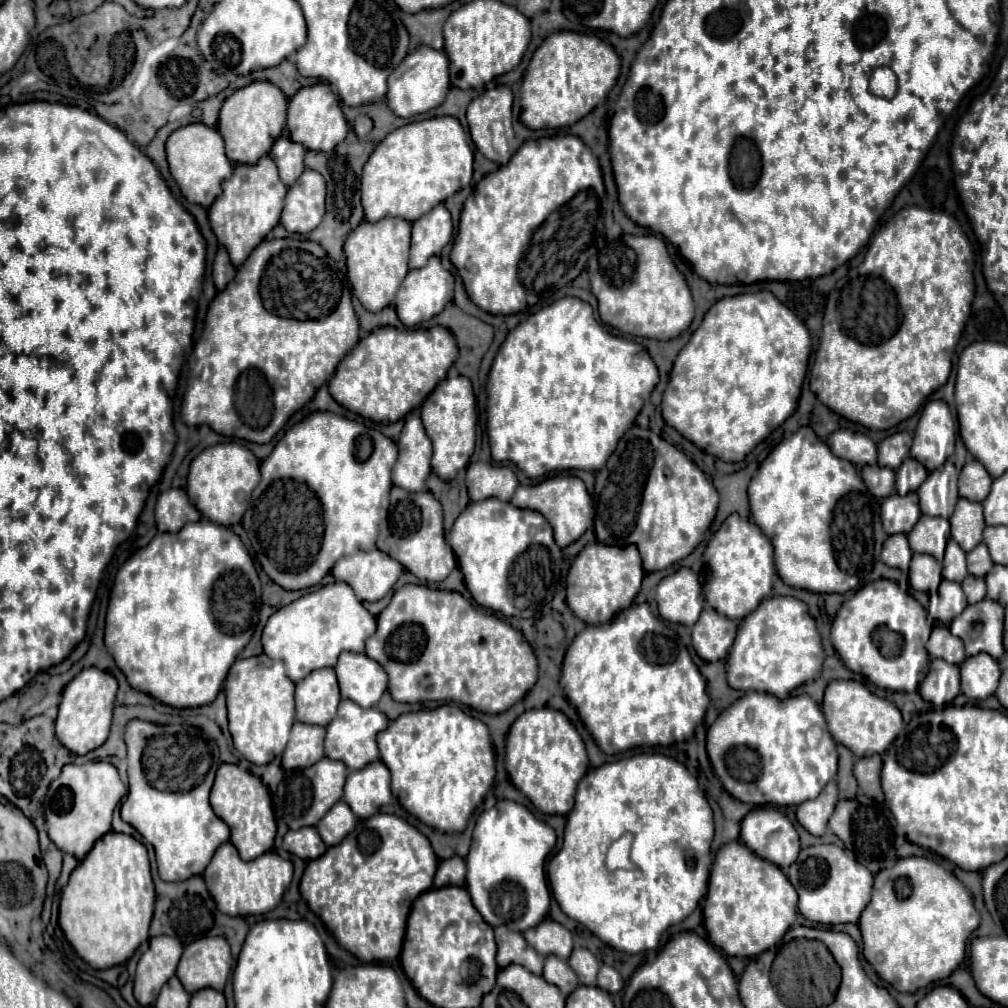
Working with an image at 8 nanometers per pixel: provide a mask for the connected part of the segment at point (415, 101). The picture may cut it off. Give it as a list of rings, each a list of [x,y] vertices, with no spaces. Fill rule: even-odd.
[[[417,47],[387,79],[389,109],[399,117],[413,117],[439,107],[451,87],[448,68],[449,61],[443,51],[435,51],[433,47]]]

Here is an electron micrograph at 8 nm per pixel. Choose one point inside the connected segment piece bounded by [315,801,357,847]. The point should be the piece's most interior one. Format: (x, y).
(339, 821)

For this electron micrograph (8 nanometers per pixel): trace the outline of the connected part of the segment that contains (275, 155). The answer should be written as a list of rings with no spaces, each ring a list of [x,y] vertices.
[[[281,135],[279,139],[275,139],[269,155],[277,163],[277,167],[279,167],[281,181],[287,187],[291,187],[299,179],[303,169],[305,169],[305,165],[303,165],[305,147],[301,143],[291,141],[287,135]]]

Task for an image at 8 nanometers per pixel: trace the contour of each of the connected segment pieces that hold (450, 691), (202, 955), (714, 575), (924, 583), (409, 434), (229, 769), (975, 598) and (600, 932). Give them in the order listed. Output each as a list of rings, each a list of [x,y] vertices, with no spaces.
[[[405,585],[401,589],[397,589],[393,593],[393,599],[391,603],[379,613],[377,617],[379,621],[379,627],[375,631],[375,635],[371,635],[367,639],[367,655],[371,659],[375,659],[389,675],[389,693],[395,701],[401,701],[401,703],[417,703],[417,701],[459,701],[459,703],[465,703],[477,711],[483,711],[483,713],[503,713],[507,711],[509,707],[513,707],[517,701],[521,701],[525,697],[525,693],[535,685],[537,681],[537,657],[531,649],[531,645],[527,643],[527,639],[523,637],[521,631],[513,629],[507,621],[495,617],[495,615],[487,615],[483,611],[479,611],[477,607],[473,607],[471,601],[467,601],[461,593],[457,591],[441,591],[441,589],[429,589],[425,585]]]
[[[203,937],[189,943],[177,967],[177,977],[187,993],[211,987],[223,991],[231,971],[231,951],[225,937]]]
[[[737,513],[729,515],[703,551],[699,581],[703,585],[705,601],[729,619],[743,619],[755,611],[761,599],[771,595],[773,575],[775,563],[771,541],[751,521],[741,519]]]
[[[913,553],[911,571],[909,571],[909,584],[917,591],[925,591],[928,595],[938,595],[938,587],[942,581],[942,564],[931,555]]]
[[[417,411],[405,417],[397,447],[399,459],[393,467],[393,485],[407,491],[423,491],[425,479],[431,473],[431,441],[423,431]]]
[[[223,763],[217,769],[217,777],[215,777],[215,785],[211,789],[209,801],[213,811],[229,825],[231,843],[237,847],[243,861],[251,861],[273,847],[277,825],[275,825],[273,809],[271,809],[269,791],[259,777],[239,769],[237,765]]]
[[[967,575],[967,579],[963,579],[961,587],[963,587],[969,603],[979,603],[979,599],[985,597],[985,579],[981,579],[981,577]]]
[[[639,753],[591,769],[589,775],[585,775],[579,781],[575,807],[571,809],[569,815],[565,825],[563,847],[551,857],[549,869],[547,866],[548,882],[551,883],[559,907],[571,919],[579,921],[591,933],[595,933],[603,943],[619,951],[639,953],[639,951],[655,949],[659,945],[663,931],[669,925],[679,923],[687,915],[691,915],[699,899],[708,890],[713,811],[703,791],[699,789],[697,779],[687,771],[685,765],[681,765],[671,757],[665,757],[661,753],[651,753],[651,755]]]

